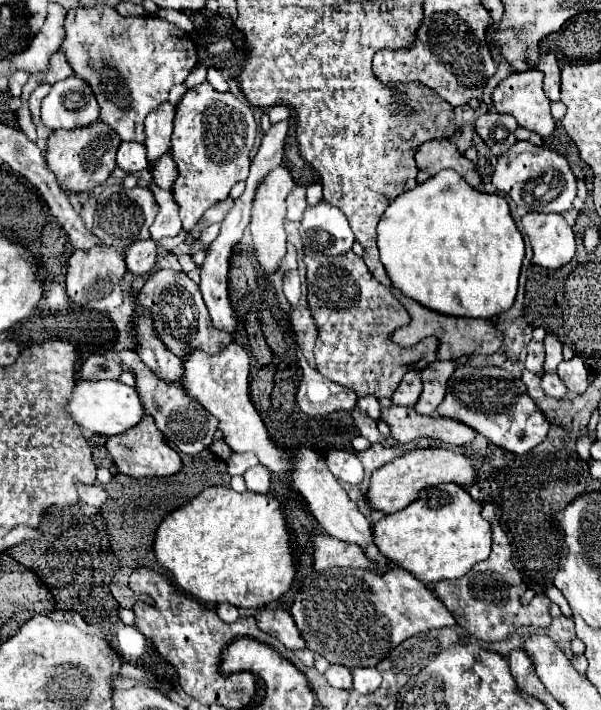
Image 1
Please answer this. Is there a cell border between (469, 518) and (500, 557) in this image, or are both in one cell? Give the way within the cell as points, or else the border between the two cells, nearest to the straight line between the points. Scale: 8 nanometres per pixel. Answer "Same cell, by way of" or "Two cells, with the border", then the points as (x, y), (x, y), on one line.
Two cells, with the border (433, 588), (438, 581), (464, 577), (476, 563), (482, 562), (490, 556), (492, 544), (491, 523), (485, 517), (482, 517), (479, 502)

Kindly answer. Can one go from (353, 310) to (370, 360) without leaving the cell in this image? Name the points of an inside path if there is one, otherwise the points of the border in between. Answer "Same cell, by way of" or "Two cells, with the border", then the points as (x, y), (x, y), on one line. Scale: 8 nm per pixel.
Same cell, by way of (360, 320), (371, 351)

